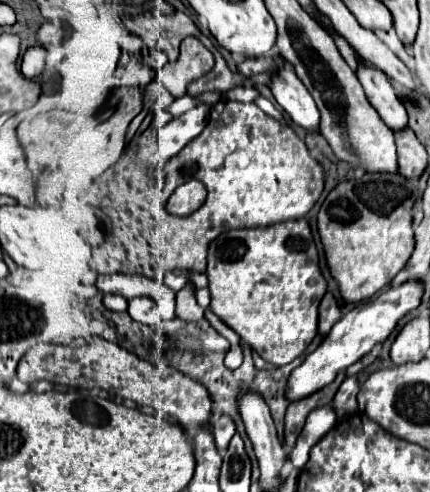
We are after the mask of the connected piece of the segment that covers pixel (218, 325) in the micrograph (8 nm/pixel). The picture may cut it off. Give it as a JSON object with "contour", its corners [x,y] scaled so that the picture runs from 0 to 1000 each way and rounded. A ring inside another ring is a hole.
{"contour":[[[481,626],[474,636],[477,648],[488,661],[500,667],[507,677],[521,683],[535,695],[535,715],[528,715],[521,740],[533,750],[551,750],[565,734],[565,717],[558,701],[556,683],[537,667],[528,665],[498,636],[491,636],[491,628]]]}

